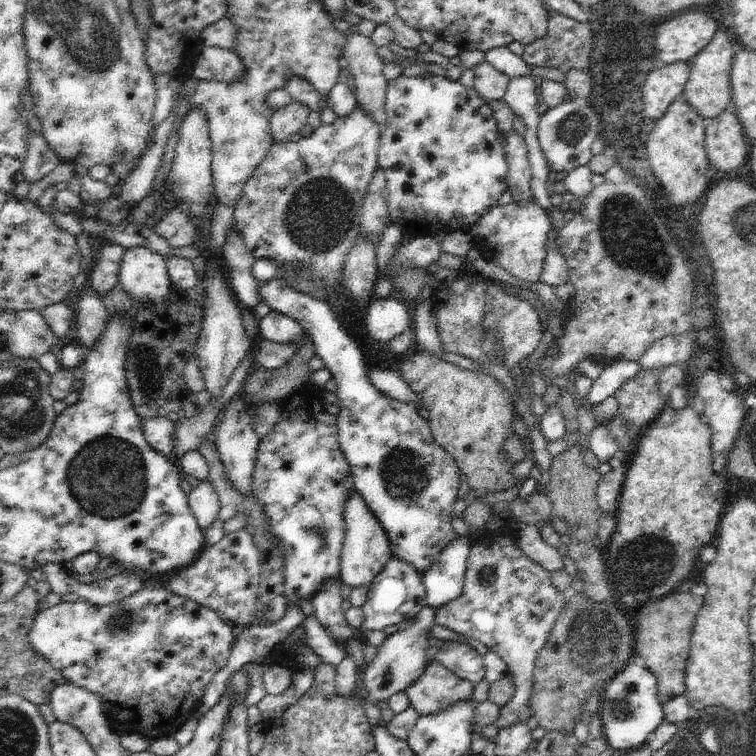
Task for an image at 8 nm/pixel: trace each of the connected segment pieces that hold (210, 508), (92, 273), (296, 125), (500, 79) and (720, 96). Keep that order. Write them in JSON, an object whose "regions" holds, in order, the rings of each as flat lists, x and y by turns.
{"regions":[[[205,478,201,480,189,494,187,494,187,504,189,504,189,510,193,512,195,520,197,520,197,526,201,530,205,530,211,522,217,520,217,512,221,508,219,504,219,496,217,492,213,490,213,484]],[[101,244,99,248,101,248,99,258,87,274,87,286,93,290,93,294,105,298,105,294,111,292,119,282,119,266,125,248,119,244,109,244,109,246]],[[289,102,289,106,275,108,269,116,269,132,273,136,273,144,279,144,283,140,295,138,295,132,307,124,311,108,301,102]],[[481,62,473,68,473,76,475,76,475,82,473,82,473,90,485,100,485,102,499,102,507,90,507,84,509,84,509,76,495,70,489,62]],[[717,30,713,34,711,42,687,62,689,64,689,80,685,84,681,98,685,102,689,102,699,112,699,116,703,116,705,120,713,120,725,108,731,106,731,66,733,66,733,56,735,56,731,52,733,42,735,42,733,38,727,38,725,32]]]}

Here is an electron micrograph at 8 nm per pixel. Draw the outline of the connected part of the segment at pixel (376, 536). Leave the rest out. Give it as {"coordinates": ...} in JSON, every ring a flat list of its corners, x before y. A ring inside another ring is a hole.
{"coordinates":[[355,490,349,494,349,500,345,502,343,520,345,520,345,540,343,540,343,548,341,548,341,558,339,558,341,570,339,570,337,580,343,586,351,586,355,590,361,586,369,586,373,582,373,578,379,576,379,572,385,568,385,564,389,562,393,552,391,552,391,546,389,546,391,542,387,540,383,526,379,524,375,514,367,508,361,494]]}

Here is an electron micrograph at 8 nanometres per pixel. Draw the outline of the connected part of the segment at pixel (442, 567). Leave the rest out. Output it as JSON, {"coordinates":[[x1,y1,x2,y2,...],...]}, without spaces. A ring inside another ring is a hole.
{"coordinates":[[457,536,449,546,445,546,445,550,441,550,441,554,423,574,427,596,425,602,429,608,439,610,441,606,447,606,461,596,469,550,471,546,467,536]]}

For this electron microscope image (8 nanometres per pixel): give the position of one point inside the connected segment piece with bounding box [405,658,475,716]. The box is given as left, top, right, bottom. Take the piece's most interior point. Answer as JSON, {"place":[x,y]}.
{"place":[437,688]}

